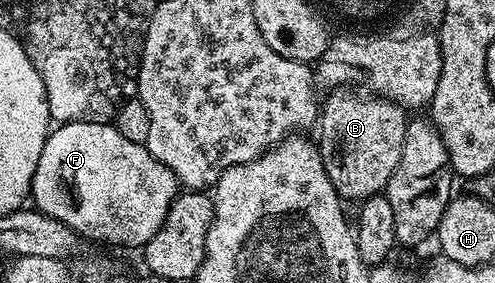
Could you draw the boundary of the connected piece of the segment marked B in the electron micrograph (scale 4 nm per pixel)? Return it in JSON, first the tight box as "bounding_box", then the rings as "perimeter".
{"bounding_box":[317,86,408,202],"perimeter":[[[339,86],[327,98],[324,99],[317,121],[320,128],[317,135],[317,147],[322,158],[326,173],[333,182],[335,192],[345,200],[349,198],[354,202],[362,202],[370,196],[380,195],[386,189],[389,178],[401,162],[401,146],[405,146],[405,134],[407,133],[408,113],[400,104],[393,103],[378,94],[367,94],[371,96],[358,96],[349,86]]]}

